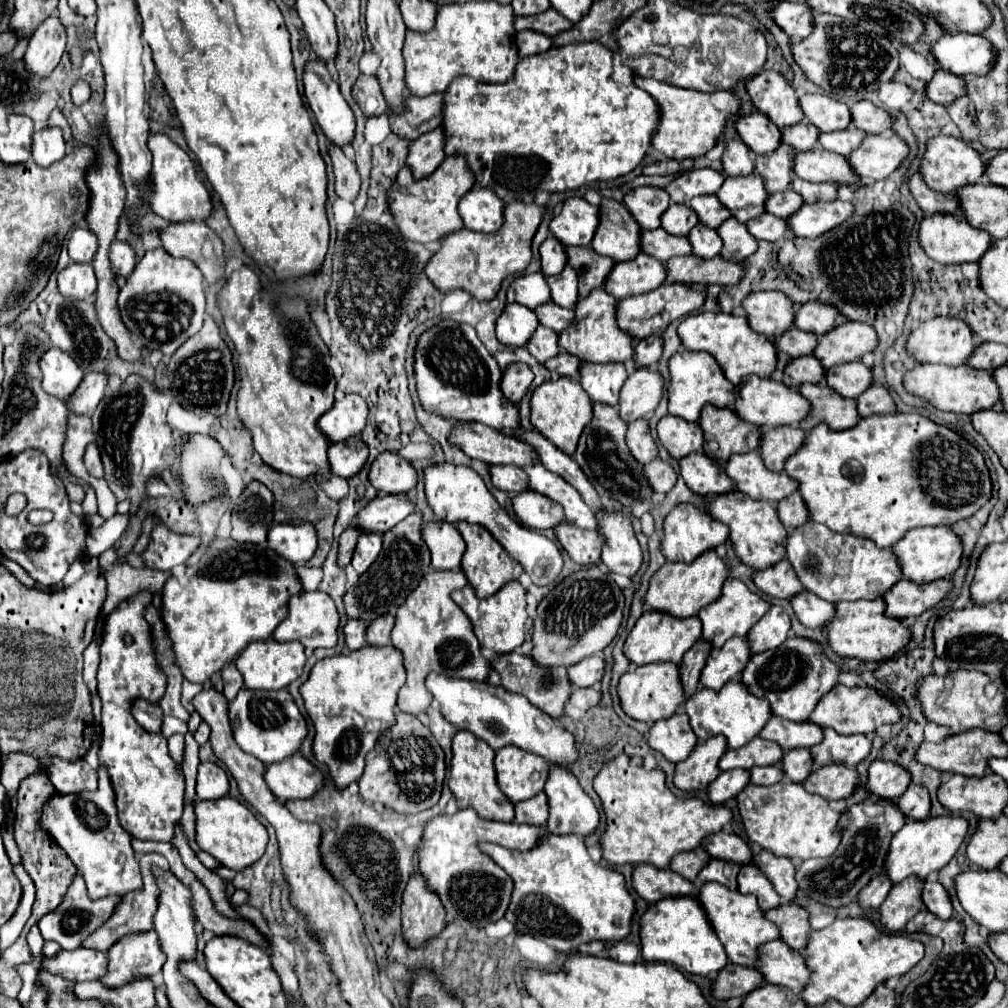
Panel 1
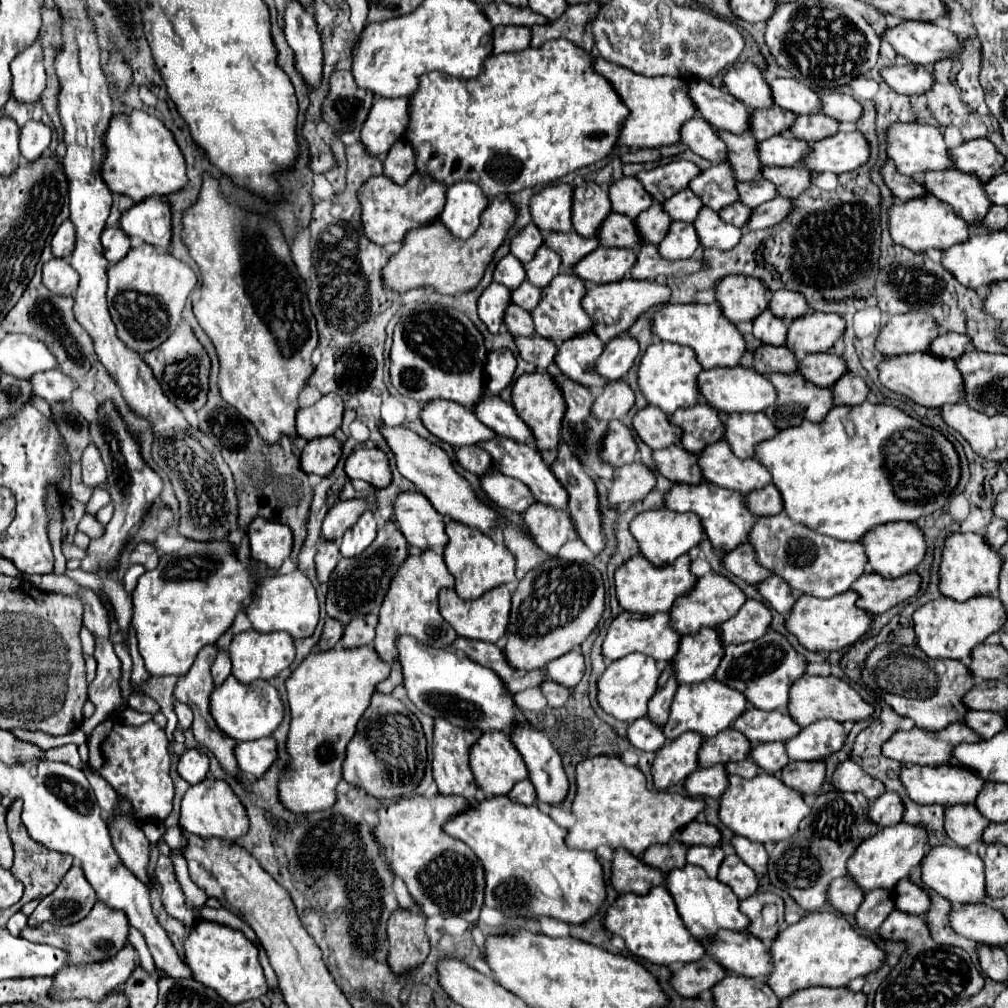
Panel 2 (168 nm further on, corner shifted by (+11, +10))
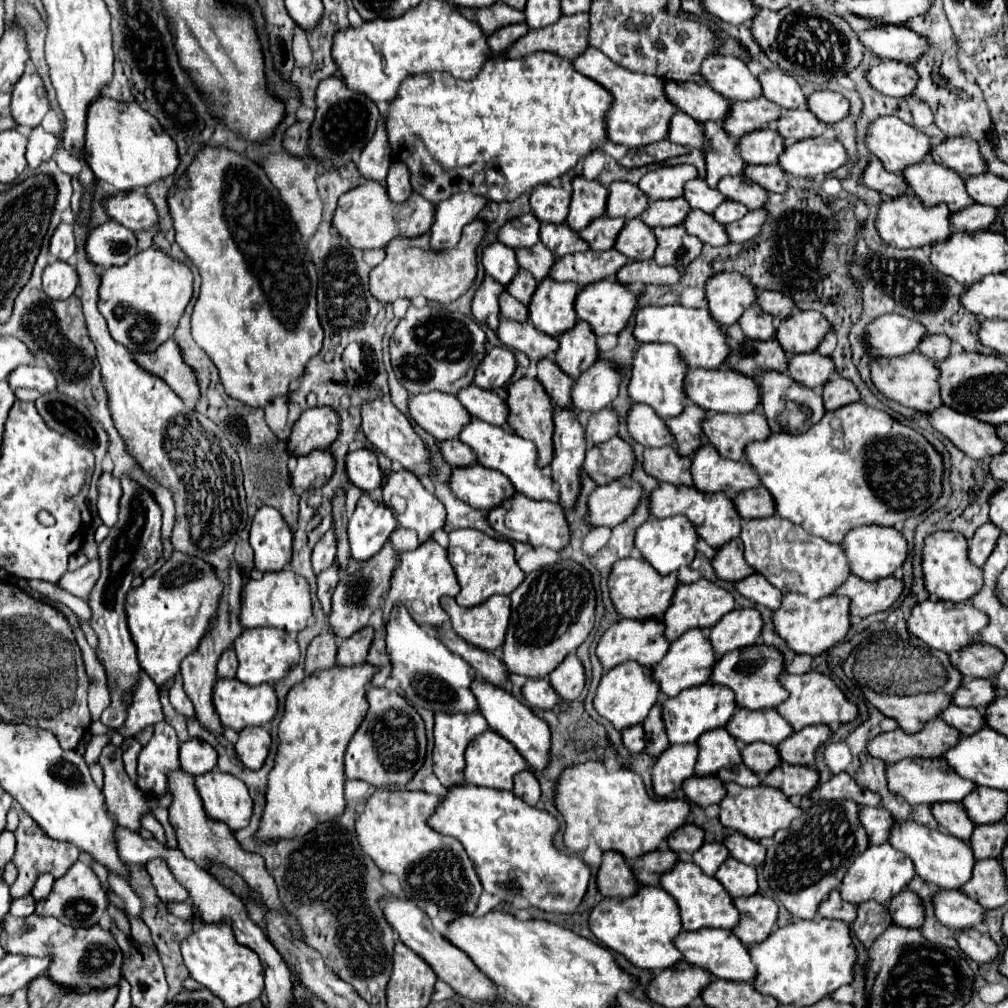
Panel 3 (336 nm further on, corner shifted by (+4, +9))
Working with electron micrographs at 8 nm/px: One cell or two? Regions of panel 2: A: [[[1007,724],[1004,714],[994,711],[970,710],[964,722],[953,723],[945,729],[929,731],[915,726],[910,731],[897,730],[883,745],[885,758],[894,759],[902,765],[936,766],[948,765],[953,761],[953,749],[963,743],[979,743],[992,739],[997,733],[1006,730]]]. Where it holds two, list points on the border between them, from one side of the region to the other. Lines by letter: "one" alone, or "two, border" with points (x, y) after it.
A: two, border (964, 721), (974, 730), (984, 739)

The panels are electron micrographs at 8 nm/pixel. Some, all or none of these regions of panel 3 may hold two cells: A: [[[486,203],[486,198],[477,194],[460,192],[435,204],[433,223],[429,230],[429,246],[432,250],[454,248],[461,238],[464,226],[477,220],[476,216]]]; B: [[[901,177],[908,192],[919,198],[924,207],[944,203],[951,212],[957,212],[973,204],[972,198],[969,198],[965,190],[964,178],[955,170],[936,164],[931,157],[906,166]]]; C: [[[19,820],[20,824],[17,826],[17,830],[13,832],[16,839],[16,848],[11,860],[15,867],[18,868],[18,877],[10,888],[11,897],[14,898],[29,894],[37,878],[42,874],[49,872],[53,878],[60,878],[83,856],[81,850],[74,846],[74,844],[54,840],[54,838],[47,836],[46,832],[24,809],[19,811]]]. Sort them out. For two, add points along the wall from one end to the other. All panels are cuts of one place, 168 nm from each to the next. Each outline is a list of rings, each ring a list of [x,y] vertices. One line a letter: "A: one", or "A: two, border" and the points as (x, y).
A: one
B: one
C: one

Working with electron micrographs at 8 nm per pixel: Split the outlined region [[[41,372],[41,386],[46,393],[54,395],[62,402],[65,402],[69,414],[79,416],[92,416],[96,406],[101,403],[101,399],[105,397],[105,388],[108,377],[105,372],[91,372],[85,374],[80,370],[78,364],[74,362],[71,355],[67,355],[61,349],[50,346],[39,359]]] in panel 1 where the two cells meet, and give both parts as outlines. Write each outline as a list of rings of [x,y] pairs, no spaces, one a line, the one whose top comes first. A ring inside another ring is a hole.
[[[50,346],[39,359],[41,386],[46,393],[54,395],[62,402],[68,401],[85,374],[74,362],[71,355]]]
[[[91,372],[83,375],[75,394],[65,402],[69,414],[92,416],[96,406],[105,397],[108,377],[105,372]]]

